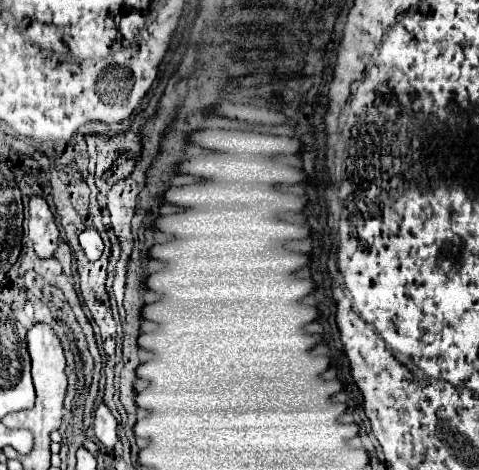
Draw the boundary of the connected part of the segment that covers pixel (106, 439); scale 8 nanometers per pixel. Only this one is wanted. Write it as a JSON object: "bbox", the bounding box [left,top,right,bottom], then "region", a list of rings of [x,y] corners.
{"bbox":[93,403,119,449],"region":[[[103,403],[97,405],[97,409],[95,409],[95,415],[93,415],[93,431],[95,431],[95,437],[99,439],[99,443],[105,449],[113,449],[115,443],[119,441],[117,421],[111,415],[111,411],[107,409],[107,405],[103,405]]]}

